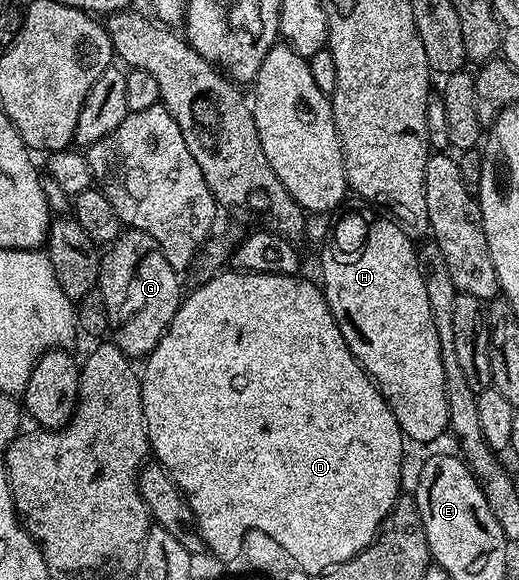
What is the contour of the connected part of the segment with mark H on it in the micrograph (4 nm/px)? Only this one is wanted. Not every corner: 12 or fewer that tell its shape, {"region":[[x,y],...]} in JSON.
{"region":[[373,207],[322,248],[322,294],[403,437],[447,435],[418,248]]}

